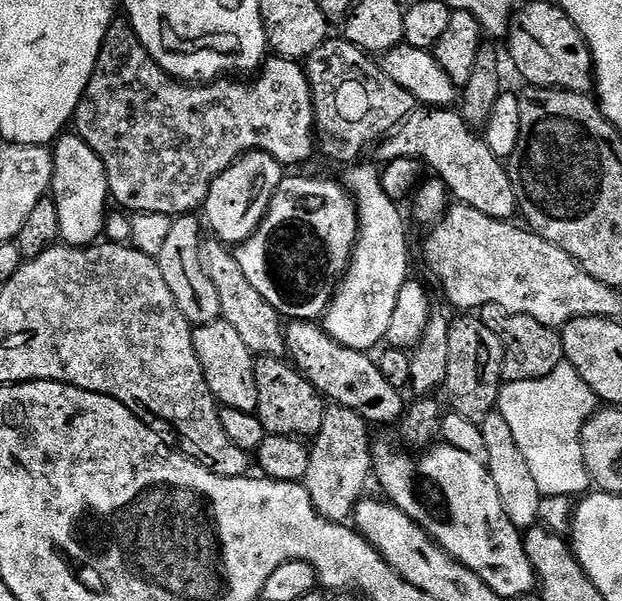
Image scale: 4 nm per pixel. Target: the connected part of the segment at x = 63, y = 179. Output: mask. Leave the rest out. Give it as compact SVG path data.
M75 134L61 135L52 148L52 157L54 174L50 196L55 200L58 210L60 240L69 248L87 248L95 245L105 235L106 217L110 212L108 179L102 158L98 158L98 154L90 150L88 143Z

